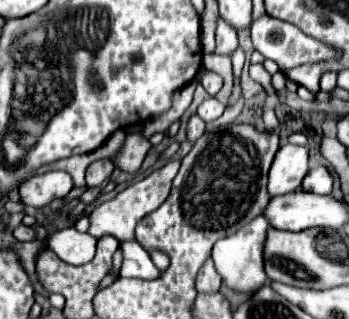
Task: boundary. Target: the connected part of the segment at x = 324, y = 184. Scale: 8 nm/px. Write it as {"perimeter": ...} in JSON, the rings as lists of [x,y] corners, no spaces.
{"perimeter":[[[324,166],[310,168],[310,172],[302,180],[302,190],[314,194],[330,194],[332,192],[332,176]]]}

